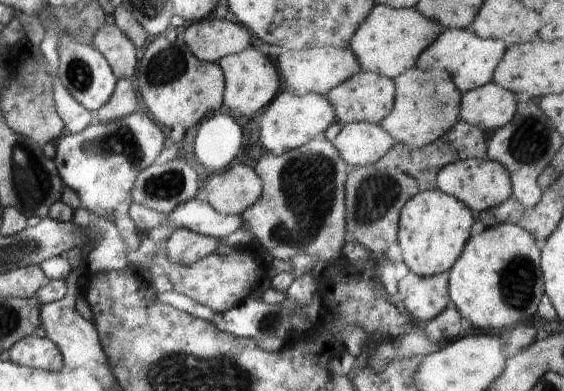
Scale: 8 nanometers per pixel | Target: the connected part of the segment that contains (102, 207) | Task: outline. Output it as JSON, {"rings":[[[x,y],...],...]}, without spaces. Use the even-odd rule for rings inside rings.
{"rings":[[[138,107],[117,121],[102,125],[92,113],[92,121],[79,133],[66,132],[56,142],[56,156],[53,161],[64,186],[79,195],[83,208],[96,217],[105,217],[113,222],[125,240],[126,251],[131,253],[140,245],[144,236],[131,217],[127,195],[135,185],[139,173],[153,164],[161,150],[168,143],[163,131],[154,119],[149,119]]]}

